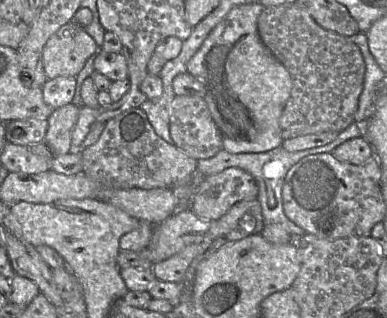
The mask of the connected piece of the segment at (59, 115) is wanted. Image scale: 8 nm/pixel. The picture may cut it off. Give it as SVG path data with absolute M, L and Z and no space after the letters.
M73 103L55 109L47 119L48 129L44 142L56 155L66 155L74 150L71 142L72 130L78 119L80 106Z

